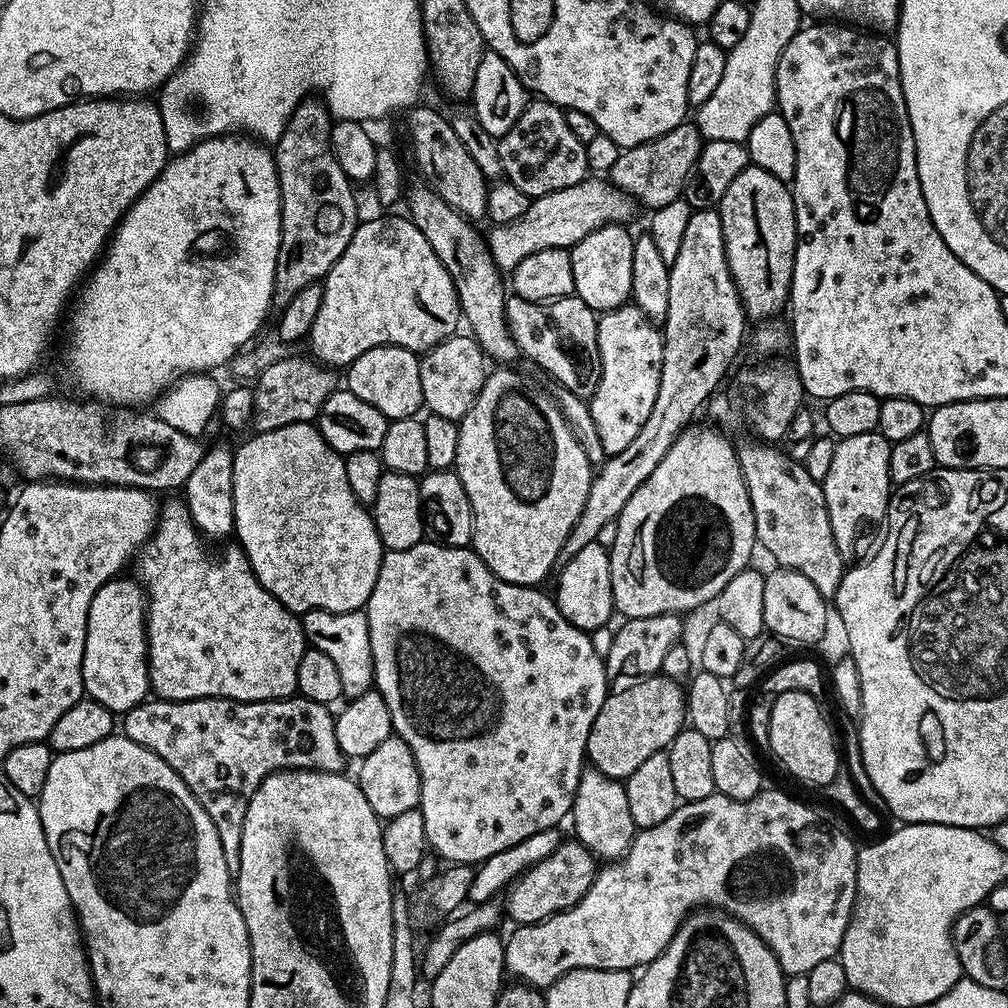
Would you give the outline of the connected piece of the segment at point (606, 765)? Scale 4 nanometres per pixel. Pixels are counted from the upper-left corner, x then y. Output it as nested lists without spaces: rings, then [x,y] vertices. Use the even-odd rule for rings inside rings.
[[[663,674],[645,676],[643,680],[629,683],[608,695],[602,710],[598,710],[598,718],[594,718],[594,726],[590,726],[587,763],[610,778],[621,782],[627,781],[628,776],[634,774],[634,770],[638,770],[638,766],[642,766],[646,758],[650,758],[650,754],[665,751],[685,724],[686,692],[681,681],[671,680]]]

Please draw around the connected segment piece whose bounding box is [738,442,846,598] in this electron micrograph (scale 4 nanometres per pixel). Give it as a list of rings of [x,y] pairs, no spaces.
[[[768,442],[739,445],[740,469],[746,482],[746,490],[750,494],[750,506],[754,510],[754,526],[756,539],[761,549],[765,548],[777,561],[779,567],[790,568],[793,572],[810,578],[814,590],[825,598],[835,597],[838,586],[846,571],[846,561],[838,554],[838,546],[834,542],[834,534],[830,530],[830,518],[824,501],[824,490],[821,481],[810,478],[806,474],[803,463],[792,459],[787,451],[778,449]]]

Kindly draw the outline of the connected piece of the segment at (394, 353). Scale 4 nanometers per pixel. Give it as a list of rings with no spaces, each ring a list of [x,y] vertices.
[[[382,346],[366,350],[357,360],[347,365],[347,391],[358,394],[362,402],[370,402],[374,410],[382,410],[389,422],[416,416],[424,408],[420,356],[398,346]]]

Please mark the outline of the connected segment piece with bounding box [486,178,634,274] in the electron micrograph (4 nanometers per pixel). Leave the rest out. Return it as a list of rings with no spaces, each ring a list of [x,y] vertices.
[[[585,178],[574,186],[566,186],[566,190],[554,190],[545,196],[535,197],[529,203],[526,214],[522,214],[522,218],[518,218],[509,224],[495,225],[491,229],[493,232],[490,234],[488,232],[486,236],[489,252],[500,272],[508,274],[518,266],[518,262],[522,262],[522,258],[530,258],[530,254],[538,254],[538,250],[546,250],[547,248],[571,250],[575,244],[582,242],[582,238],[586,238],[586,234],[590,234],[602,226],[628,222],[632,216],[632,208],[634,209],[632,197],[615,188],[611,180],[607,178]]]

